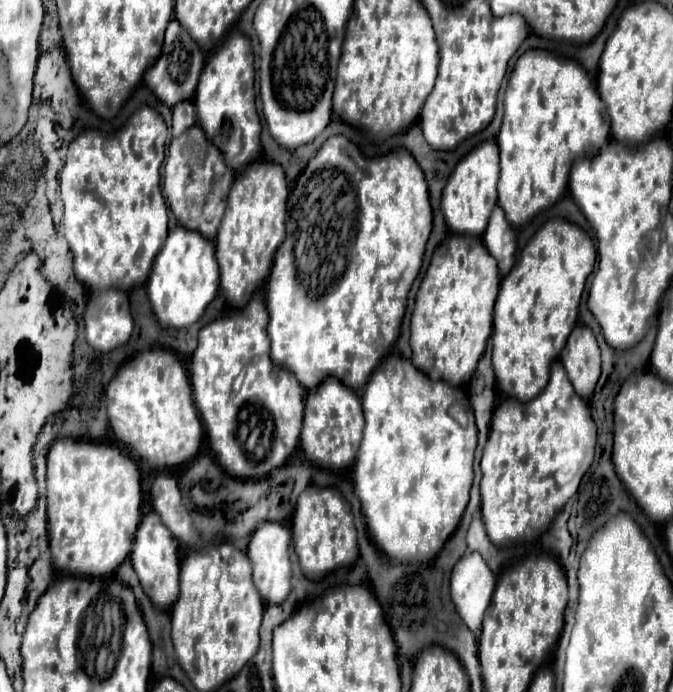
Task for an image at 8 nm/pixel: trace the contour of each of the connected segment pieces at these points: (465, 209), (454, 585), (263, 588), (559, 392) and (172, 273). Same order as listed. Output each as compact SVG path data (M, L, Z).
M495 140L481 142L459 160L453 174L447 180L441 200L441 210L445 214L445 222L451 232L463 232L471 236L481 236L485 232L491 210L497 204L497 176L499 176L499 160Z
M467 552L451 572L451 600L469 630L477 632L489 606L497 576L479 552Z
M263 522L249 540L247 554L253 564L253 582L267 604L279 604L291 590L289 544L291 544L291 532L281 522Z
M559 360L551 364L549 382L537 398L521 402L517 398L503 396L493 412L489 442L485 444L481 458L481 512L491 542L495 546L507 546L511 542L531 540L541 534L553 522L553 516L557 516L563 504L573 496L573 492L577 492L583 474L593 464L595 444L597 426L591 418L589 404L575 392Z
M175 226L169 230L159 254L153 260L151 276L147 282L149 300L161 326L183 328L201 318L207 304L215 298L219 288L219 272L215 260L215 244L203 234Z

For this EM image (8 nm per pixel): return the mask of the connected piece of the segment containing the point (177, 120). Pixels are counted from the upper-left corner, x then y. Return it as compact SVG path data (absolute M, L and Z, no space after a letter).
M183 100L173 106L173 136L179 136L185 132L185 128L193 126L197 122L197 112L191 100Z

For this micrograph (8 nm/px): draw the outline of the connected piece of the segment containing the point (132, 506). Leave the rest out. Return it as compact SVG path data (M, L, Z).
M55 440L53 446L49 448L47 454L47 522L49 522L49 538L51 538L51 554L53 554L53 564L59 570L67 570L71 574L77 576L93 576L93 578L101 578L107 576L111 572L117 570L117 564L121 564L121 560L129 558L131 546L133 546L133 538L137 532L137 524L141 520L141 474L139 474L139 466L137 462L123 450L117 448L117 444L105 444L105 442L83 442L83 440Z

